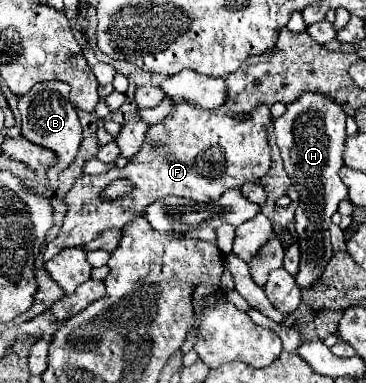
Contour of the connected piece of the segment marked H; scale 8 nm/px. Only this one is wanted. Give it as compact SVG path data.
M303 94L299 102L287 104L287 112L273 122L285 172L289 174L295 190L301 194L301 206L297 206L295 210L295 228L301 248L301 266L295 280L301 288L311 286L323 274L333 254L329 244L331 216L337 210L337 204L349 196L347 186L339 178L347 138L345 118L347 116L343 108L339 108L339 104L333 104L321 94Z

